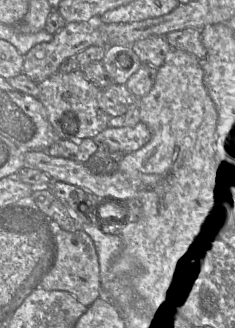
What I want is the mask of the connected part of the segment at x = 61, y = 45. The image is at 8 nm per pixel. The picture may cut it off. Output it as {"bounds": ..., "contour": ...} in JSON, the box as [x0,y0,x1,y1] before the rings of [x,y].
{"bounds":[23,17,106,84],"contour":[[[100,17],[67,22],[51,41],[36,44],[23,56],[23,73],[38,84],[58,72],[67,58],[89,46],[105,45],[106,36],[98,29],[101,22]]]}

